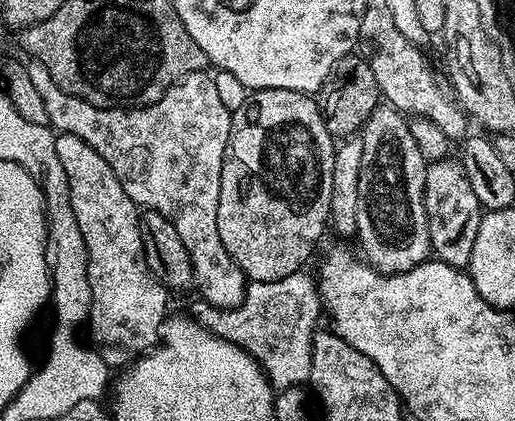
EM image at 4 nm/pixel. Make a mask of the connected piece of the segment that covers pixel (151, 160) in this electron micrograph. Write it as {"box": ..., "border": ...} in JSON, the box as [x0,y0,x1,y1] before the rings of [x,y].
{"box":[28,62,249,309],"border":[[[35,62],[28,67],[28,74],[37,86],[41,99],[48,111],[48,122],[56,133],[77,134],[77,138],[89,142],[105,162],[117,174],[117,178],[125,186],[125,194],[143,210],[160,212],[173,226],[177,226],[177,234],[181,234],[181,242],[185,242],[185,250],[189,250],[191,265],[195,271],[194,287],[204,301],[212,309],[235,308],[243,301],[249,283],[243,271],[233,262],[229,250],[225,250],[225,242],[221,242],[221,234],[217,230],[217,202],[221,190],[221,166],[227,156],[227,143],[231,129],[232,109],[227,108],[219,88],[207,77],[206,71],[195,72],[186,80],[179,81],[167,89],[167,93],[155,104],[144,104],[130,108],[96,108],[95,105],[61,90],[57,82],[53,82],[53,74],[45,70],[45,66]]]}

